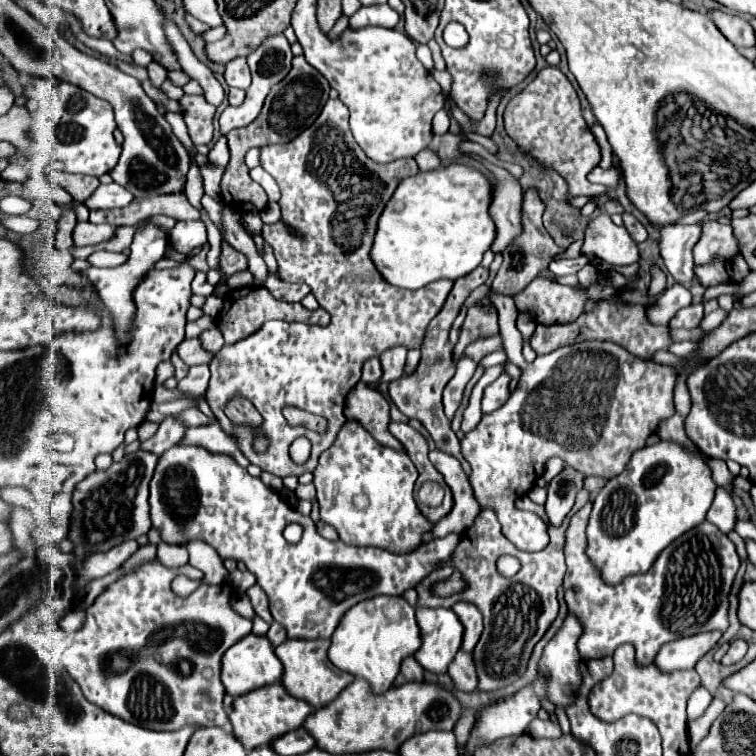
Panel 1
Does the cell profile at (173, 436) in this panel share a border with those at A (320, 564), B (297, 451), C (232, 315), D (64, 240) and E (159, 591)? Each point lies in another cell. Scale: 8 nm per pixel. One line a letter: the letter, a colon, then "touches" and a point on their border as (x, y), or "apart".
A: touches (168, 449)
B: apart
C: apart
D: apart
E: apart

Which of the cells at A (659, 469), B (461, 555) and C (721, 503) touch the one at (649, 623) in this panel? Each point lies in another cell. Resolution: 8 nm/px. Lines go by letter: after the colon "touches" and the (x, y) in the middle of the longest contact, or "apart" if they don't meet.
A: touches (633, 574)
B: touches (564, 541)
C: touches (716, 526)

